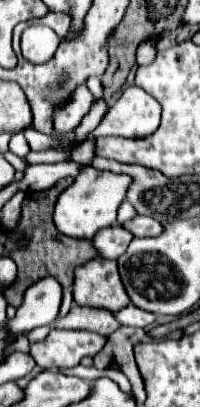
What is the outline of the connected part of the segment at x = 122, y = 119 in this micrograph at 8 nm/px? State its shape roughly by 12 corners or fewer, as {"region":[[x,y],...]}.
{"region":[[140,87],[122,91],[92,137],[148,137],[160,103]]}

